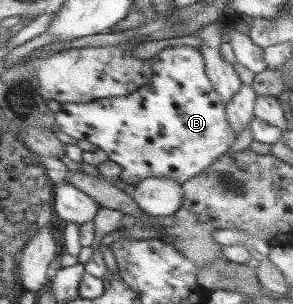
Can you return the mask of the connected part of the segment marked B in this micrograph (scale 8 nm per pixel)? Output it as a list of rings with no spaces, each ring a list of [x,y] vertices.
[[[168,46],[151,59],[150,82],[124,98],[98,102],[66,102],[53,114],[60,132],[74,140],[86,140],[122,168],[118,178],[135,184],[148,177],[172,178],[182,184],[200,174],[234,143],[224,107],[205,73],[198,49]]]

